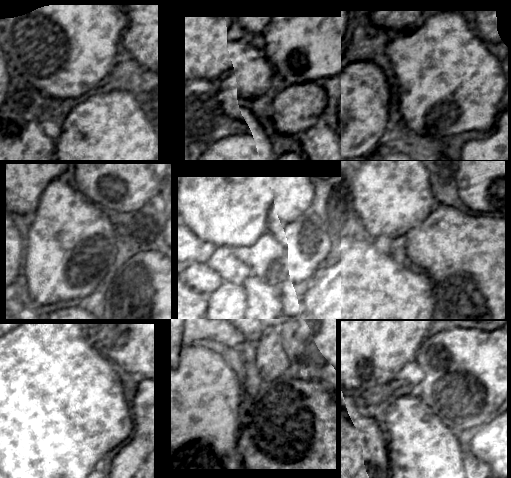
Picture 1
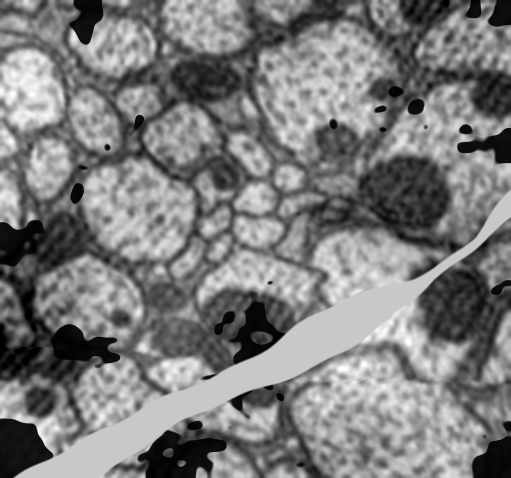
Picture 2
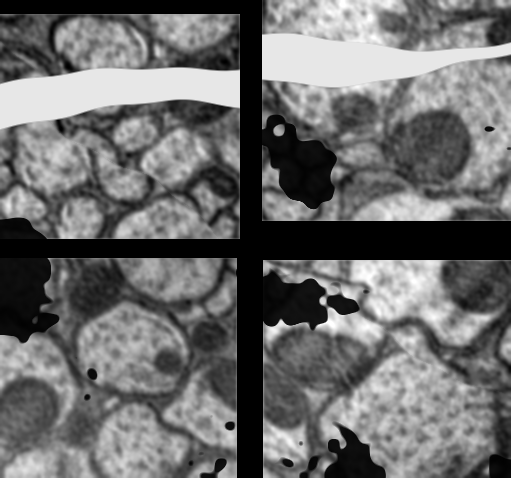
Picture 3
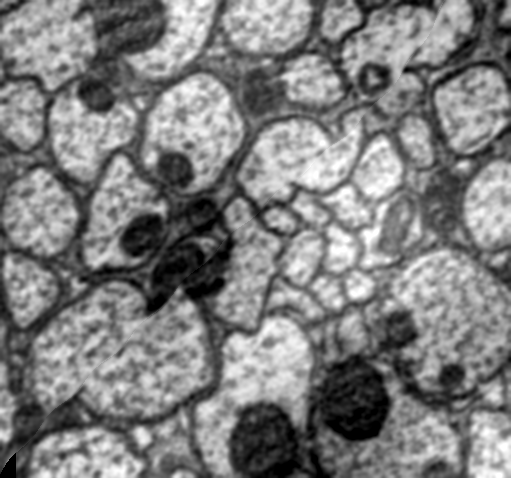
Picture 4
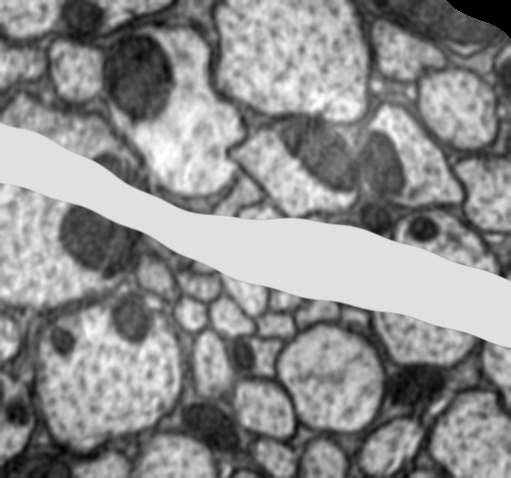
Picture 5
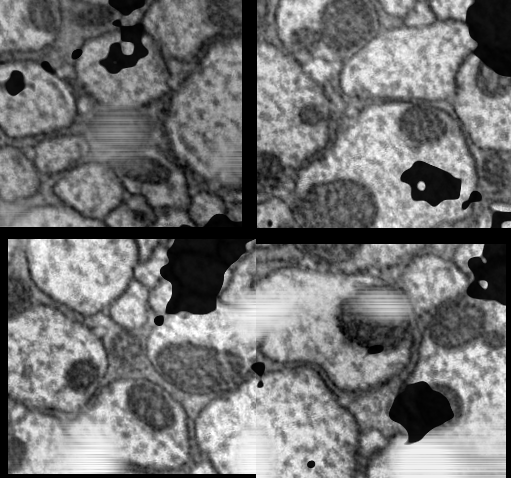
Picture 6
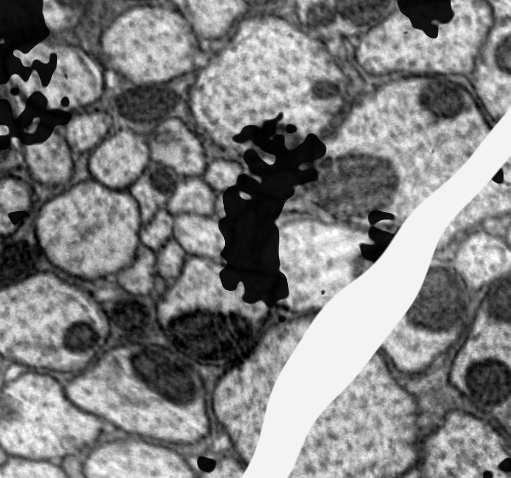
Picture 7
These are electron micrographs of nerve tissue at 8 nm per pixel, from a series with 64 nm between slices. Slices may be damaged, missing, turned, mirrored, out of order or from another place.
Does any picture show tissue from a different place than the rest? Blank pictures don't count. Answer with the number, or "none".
none

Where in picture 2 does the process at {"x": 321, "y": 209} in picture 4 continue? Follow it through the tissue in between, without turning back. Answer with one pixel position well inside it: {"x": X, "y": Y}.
{"x": 211, "y": 226}

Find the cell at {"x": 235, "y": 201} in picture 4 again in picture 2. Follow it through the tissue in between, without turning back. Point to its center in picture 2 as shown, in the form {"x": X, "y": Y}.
{"x": 186, "y": 263}

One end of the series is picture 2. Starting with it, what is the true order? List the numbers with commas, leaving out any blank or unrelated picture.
2, 3, 5, 7, 1, 6, 4

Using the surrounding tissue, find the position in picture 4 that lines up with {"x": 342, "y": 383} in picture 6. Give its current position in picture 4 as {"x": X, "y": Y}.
{"x": 199, "y": 410}

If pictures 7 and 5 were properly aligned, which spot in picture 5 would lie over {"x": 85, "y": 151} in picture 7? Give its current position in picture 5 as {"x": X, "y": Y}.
{"x": 288, "y": 447}

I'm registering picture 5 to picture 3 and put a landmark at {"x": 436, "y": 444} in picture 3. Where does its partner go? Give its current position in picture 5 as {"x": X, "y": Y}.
{"x": 285, "y": 13}

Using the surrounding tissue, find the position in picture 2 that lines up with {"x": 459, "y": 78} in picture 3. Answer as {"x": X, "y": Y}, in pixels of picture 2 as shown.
{"x": 440, "y": 127}

